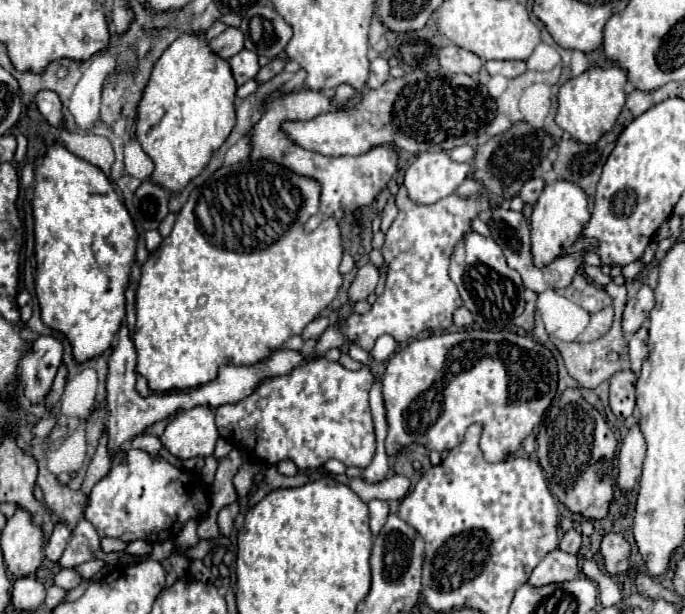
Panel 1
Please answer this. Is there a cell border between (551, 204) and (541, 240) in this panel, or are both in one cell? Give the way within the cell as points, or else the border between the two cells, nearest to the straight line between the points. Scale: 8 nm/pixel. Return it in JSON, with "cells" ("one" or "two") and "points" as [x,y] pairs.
{"cells":"one","points":[[542,240]]}

